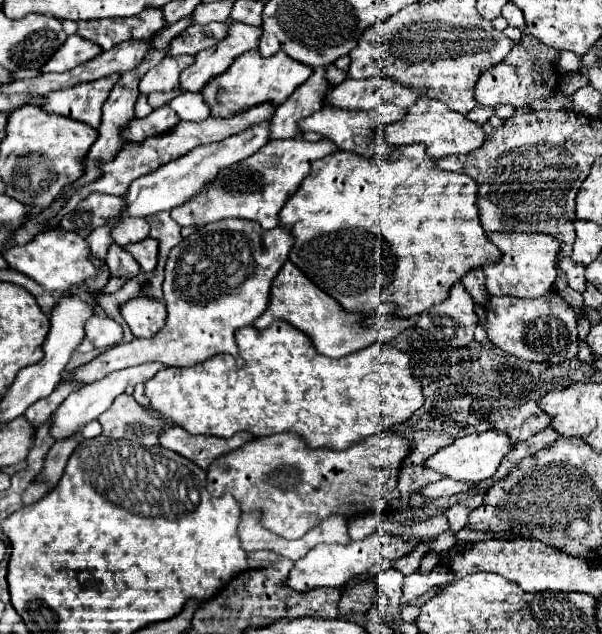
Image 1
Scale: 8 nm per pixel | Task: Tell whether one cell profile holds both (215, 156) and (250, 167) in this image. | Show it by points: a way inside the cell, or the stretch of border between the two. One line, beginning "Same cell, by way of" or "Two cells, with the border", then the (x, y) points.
Two cells, with the border (201, 193), (208, 189), (208, 185), (212, 184), (225, 168), (230, 168), (241, 162), (241, 160), (253, 156), (268, 141)

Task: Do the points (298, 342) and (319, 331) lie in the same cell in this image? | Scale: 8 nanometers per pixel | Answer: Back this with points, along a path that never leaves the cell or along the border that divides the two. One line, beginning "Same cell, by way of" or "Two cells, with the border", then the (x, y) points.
Two cells, with the border (282, 320), (286, 323), (289, 322), (295, 328), (310, 336), (317, 352), (329, 358)

